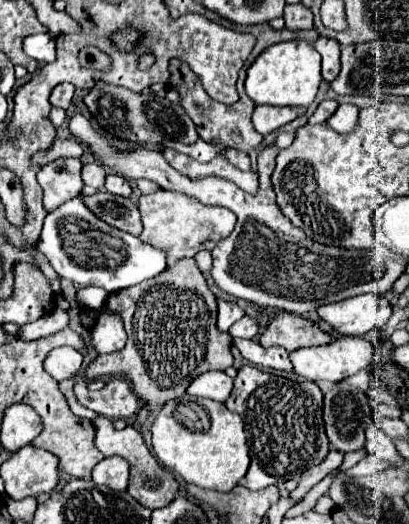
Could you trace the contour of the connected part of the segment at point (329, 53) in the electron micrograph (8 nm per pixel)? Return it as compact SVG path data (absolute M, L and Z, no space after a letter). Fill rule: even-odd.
M318 37L314 43L316 51L322 55L322 77L330 83L340 73L340 45L334 39Z

